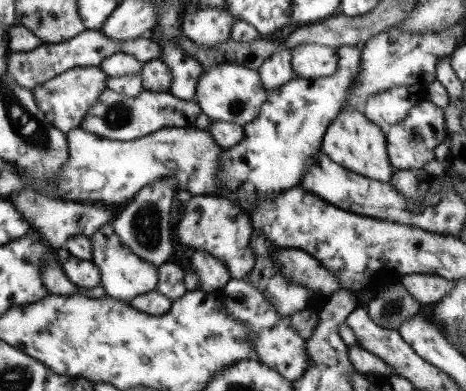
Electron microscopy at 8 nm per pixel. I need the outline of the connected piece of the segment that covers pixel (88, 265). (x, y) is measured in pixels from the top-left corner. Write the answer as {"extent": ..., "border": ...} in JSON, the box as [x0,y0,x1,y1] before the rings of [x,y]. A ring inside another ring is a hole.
{"extent":[56,247,102,289],"border":[[[66,247],[56,250],[56,253],[57,261],[68,281],[84,289],[100,286],[102,281],[100,269],[92,260],[75,257]]]}

